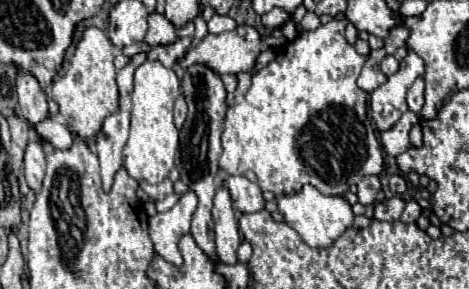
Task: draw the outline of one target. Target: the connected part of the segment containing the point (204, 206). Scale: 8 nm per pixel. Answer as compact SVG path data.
M194 64L186 68L182 88L188 102L188 118L180 130L180 154L176 158L176 168L180 172L182 182L188 186L188 190L192 190L198 196L198 208L192 216L190 234L208 256L216 258L212 207L214 194L216 194L218 158L222 154L220 134L224 128L224 116L226 116L226 90L220 76L202 64Z

